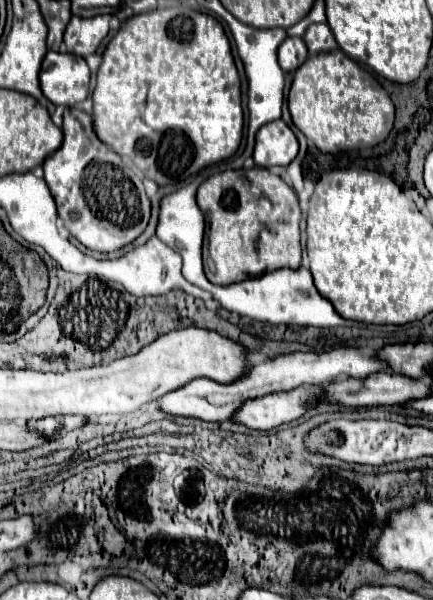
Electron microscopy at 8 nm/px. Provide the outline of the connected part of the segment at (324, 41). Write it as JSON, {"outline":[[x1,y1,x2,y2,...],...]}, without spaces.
{"outline":[[311,24,303,36,309,56,319,54,319,52,329,52,337,48,337,42,333,40,333,32,327,24]]}

